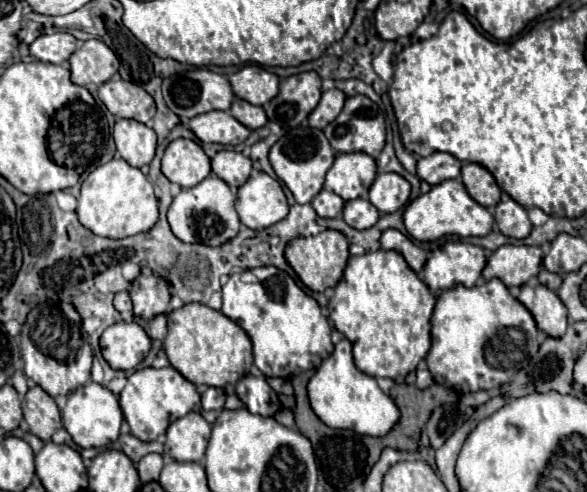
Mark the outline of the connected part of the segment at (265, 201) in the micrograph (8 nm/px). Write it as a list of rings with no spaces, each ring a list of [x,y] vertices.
[[[254,172],[238,190],[236,212],[240,222],[252,230],[264,230],[288,214],[288,202],[278,180],[266,172]]]

